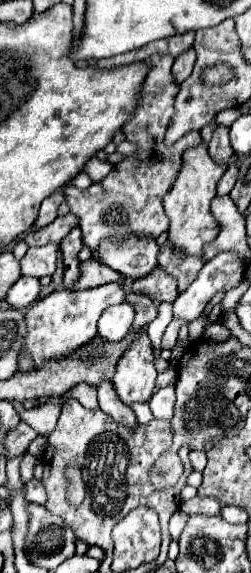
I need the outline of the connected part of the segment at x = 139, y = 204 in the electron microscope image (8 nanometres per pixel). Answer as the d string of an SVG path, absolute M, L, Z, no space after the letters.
M153 54L145 60L149 66L149 72L141 84L141 90L137 94L137 112L123 124L125 136L129 142L137 144L137 150L129 156L125 156L115 168L109 172L107 178L103 178L97 184L91 184L87 190L77 190L75 186L67 186L65 202L69 204L71 212L79 216L83 230L83 242L91 248L97 248L97 244L111 234L153 234L155 238L169 228L169 218L163 210L163 196L173 186L173 180L177 178L177 172L181 168L181 152L187 146L199 144L201 136L199 132L189 132L183 140L177 140L171 146L165 146L165 130L169 126L169 120L175 114L173 102L179 92L179 84L175 82L171 74L173 56L161 56Z

